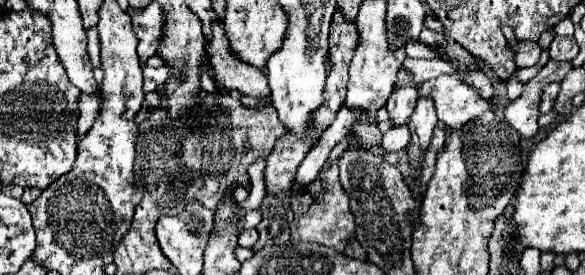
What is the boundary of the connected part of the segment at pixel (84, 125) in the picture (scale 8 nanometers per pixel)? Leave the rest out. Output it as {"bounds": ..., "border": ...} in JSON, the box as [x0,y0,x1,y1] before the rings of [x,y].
{"bounds":[78,90,102,136],"border":[[[100,90],[92,92],[92,94],[80,94],[80,102],[78,102],[78,134],[84,136],[84,132],[90,130],[90,126],[94,124],[94,120],[100,116],[100,104],[102,104],[102,96]]]}

